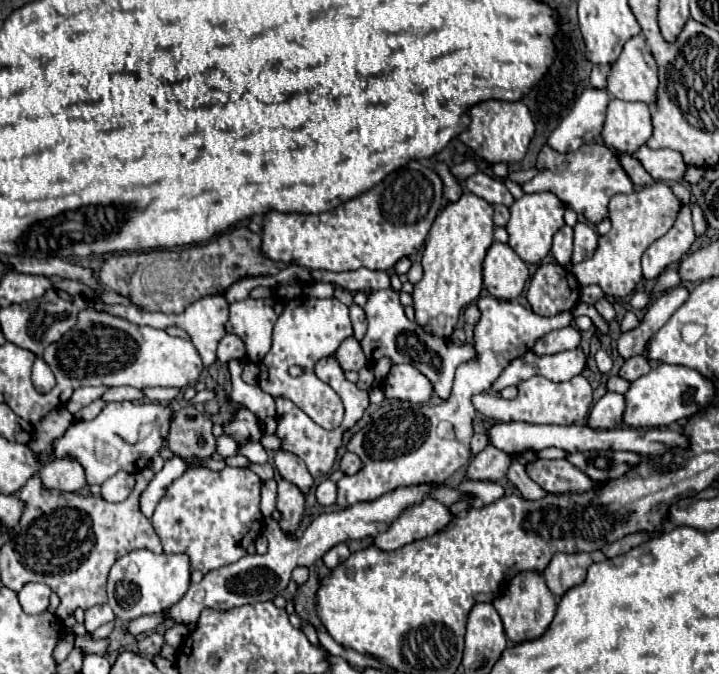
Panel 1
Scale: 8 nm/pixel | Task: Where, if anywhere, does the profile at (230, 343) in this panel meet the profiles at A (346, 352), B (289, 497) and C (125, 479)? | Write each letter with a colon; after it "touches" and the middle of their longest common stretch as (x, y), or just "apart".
A: apart
B: apart
C: apart

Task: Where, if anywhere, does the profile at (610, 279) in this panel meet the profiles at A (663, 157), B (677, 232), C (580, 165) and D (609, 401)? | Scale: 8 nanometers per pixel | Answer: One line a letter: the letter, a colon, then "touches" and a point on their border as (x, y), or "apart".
A: touches (661, 181)
B: touches (656, 240)
C: touches (613, 196)
D: apart

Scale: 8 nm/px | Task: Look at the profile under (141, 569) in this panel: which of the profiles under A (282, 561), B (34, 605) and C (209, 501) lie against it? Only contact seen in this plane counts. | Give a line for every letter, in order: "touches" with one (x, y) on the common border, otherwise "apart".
A: touches (180, 599)
B: apart
C: touches (181, 552)

